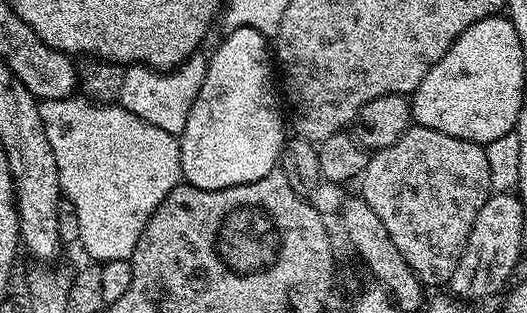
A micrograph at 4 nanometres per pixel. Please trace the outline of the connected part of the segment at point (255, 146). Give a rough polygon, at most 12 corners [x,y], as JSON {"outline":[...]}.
{"outline":[[266,33],[211,52],[181,175],[223,190],[278,167],[287,120]]}

